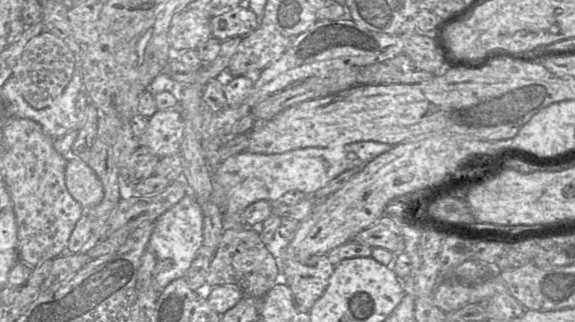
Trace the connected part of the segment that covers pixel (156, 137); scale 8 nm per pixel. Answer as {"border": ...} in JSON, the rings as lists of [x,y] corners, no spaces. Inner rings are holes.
{"border":[[[180,108],[160,110],[149,119],[139,144],[163,158],[180,153],[183,135],[184,120]]]}

